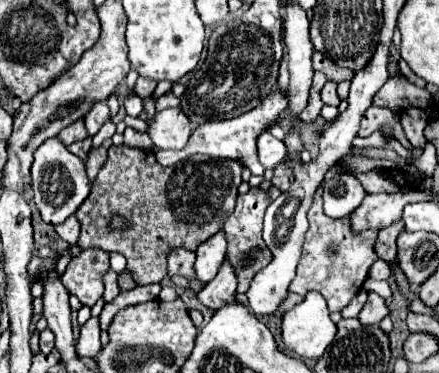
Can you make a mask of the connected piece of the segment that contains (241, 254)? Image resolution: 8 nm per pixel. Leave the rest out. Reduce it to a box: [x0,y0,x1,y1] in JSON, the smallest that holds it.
[224,188,282,294]

